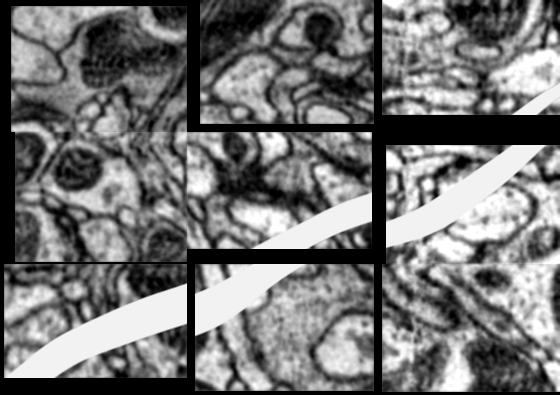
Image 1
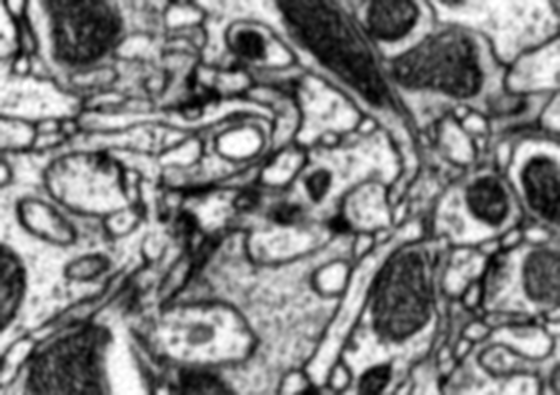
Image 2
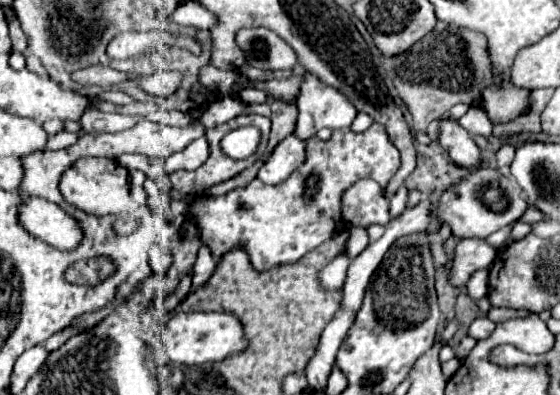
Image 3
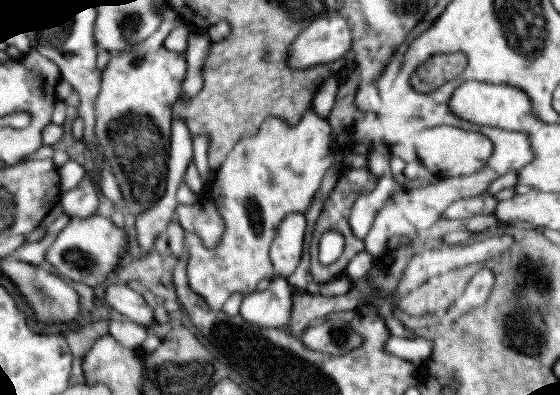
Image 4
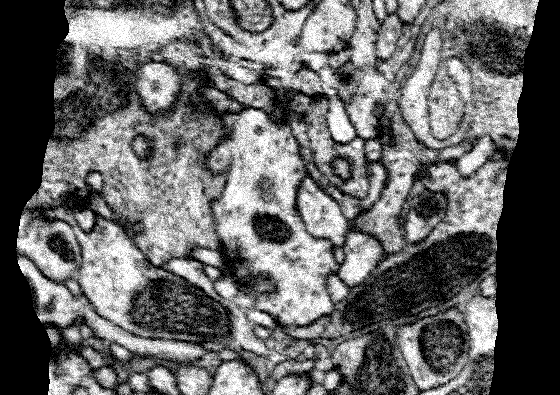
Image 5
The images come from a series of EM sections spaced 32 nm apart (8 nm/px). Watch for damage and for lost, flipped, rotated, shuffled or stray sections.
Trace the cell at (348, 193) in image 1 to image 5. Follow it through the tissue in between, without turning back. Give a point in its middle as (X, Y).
(256, 211)

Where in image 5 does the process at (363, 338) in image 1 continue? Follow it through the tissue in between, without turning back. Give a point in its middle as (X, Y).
(158, 84)

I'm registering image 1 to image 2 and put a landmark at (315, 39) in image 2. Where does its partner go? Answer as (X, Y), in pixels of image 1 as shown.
(250, 18)

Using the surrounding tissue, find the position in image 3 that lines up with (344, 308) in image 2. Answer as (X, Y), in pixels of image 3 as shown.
(340, 309)

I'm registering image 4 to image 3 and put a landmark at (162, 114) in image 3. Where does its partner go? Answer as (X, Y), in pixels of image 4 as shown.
(413, 238)

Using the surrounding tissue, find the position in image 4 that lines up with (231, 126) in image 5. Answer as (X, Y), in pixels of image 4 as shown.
(303, 114)

